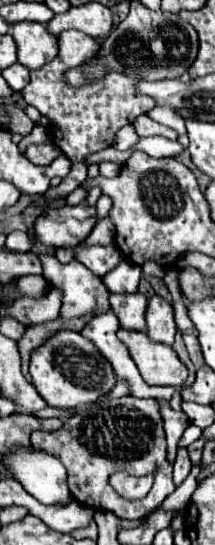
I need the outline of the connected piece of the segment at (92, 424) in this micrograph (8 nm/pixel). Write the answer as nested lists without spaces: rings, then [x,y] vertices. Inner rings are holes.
[[[134,396],[108,398],[72,414],[64,426],[56,432],[32,432],[30,442],[56,456],[68,472],[68,488],[76,502],[94,508],[110,510],[118,518],[140,520],[154,512],[168,494],[176,490],[172,482],[172,464],[166,458],[166,436],[162,430],[162,416],[156,400],[140,400]],[[114,472],[128,472],[134,476],[154,474],[154,486],[142,500],[122,500],[108,486],[108,478]]]

